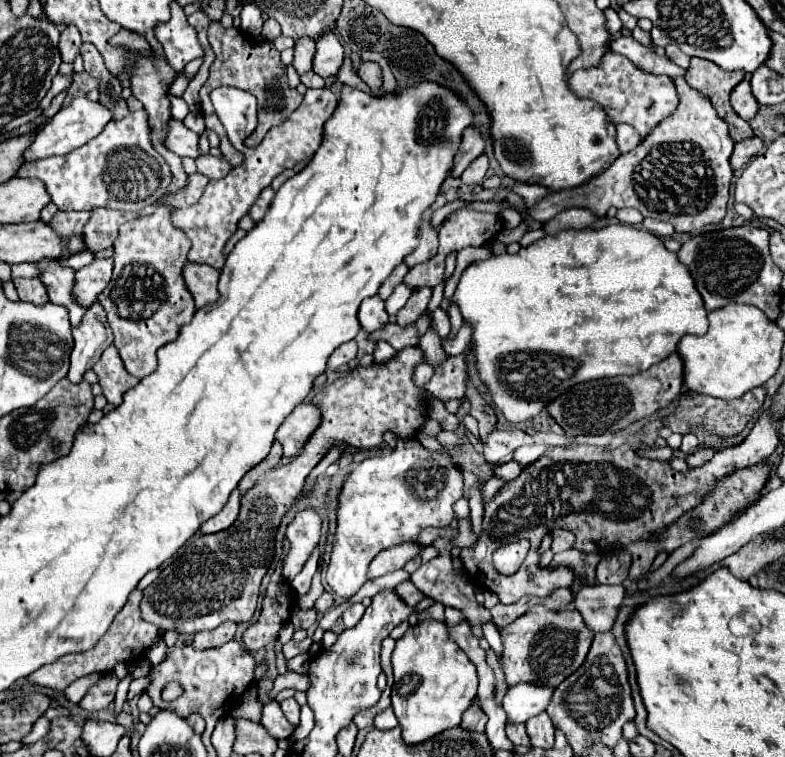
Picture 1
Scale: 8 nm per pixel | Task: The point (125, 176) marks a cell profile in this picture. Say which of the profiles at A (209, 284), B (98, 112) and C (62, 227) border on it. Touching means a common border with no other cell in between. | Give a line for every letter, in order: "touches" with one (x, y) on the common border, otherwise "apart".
A: apart
B: touches (73, 149)
C: touches (73, 210)

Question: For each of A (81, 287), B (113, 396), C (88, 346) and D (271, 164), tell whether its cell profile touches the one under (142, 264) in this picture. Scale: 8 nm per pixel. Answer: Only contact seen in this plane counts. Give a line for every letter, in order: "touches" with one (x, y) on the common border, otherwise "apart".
A: touches (110, 279)
B: touches (124, 364)
C: touches (107, 320)
D: touches (182, 231)

